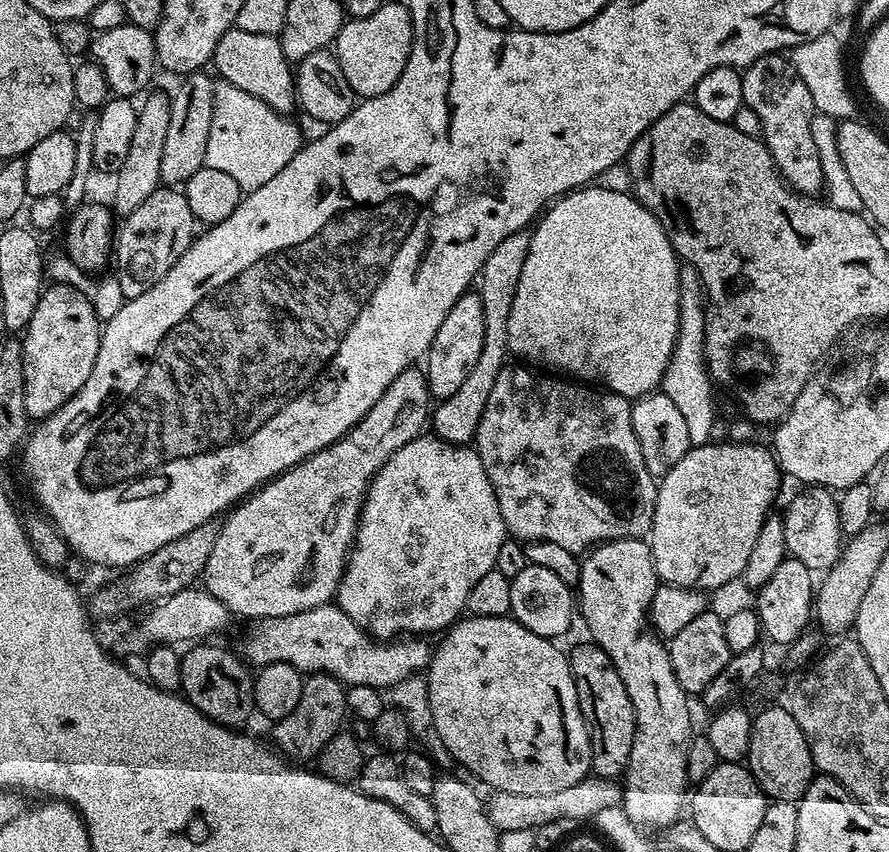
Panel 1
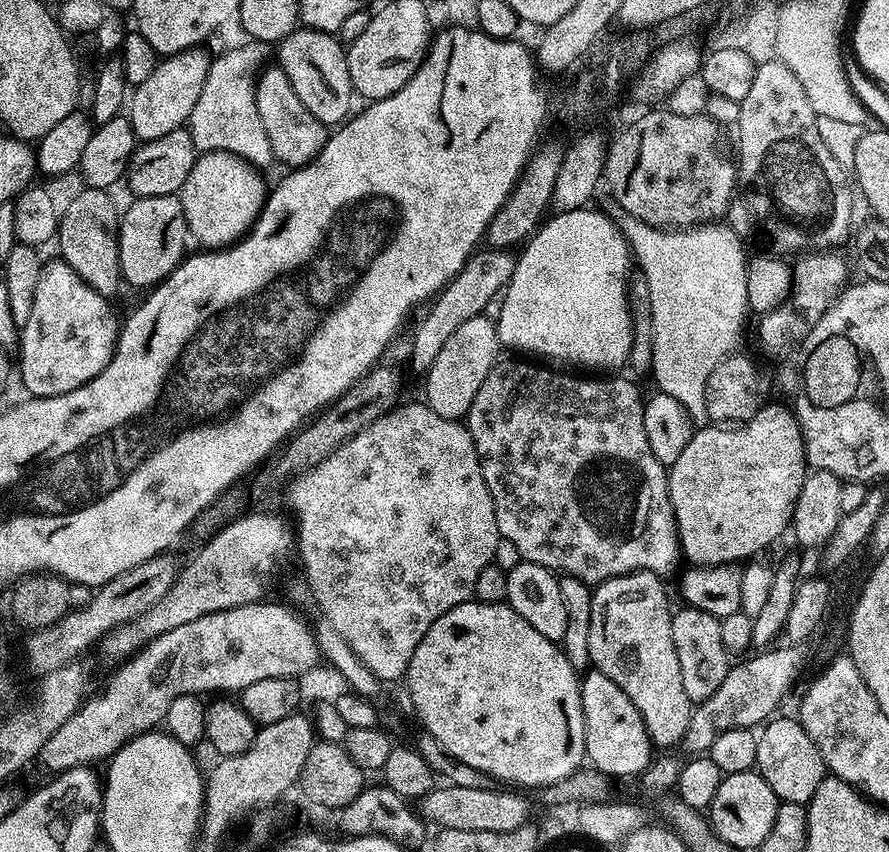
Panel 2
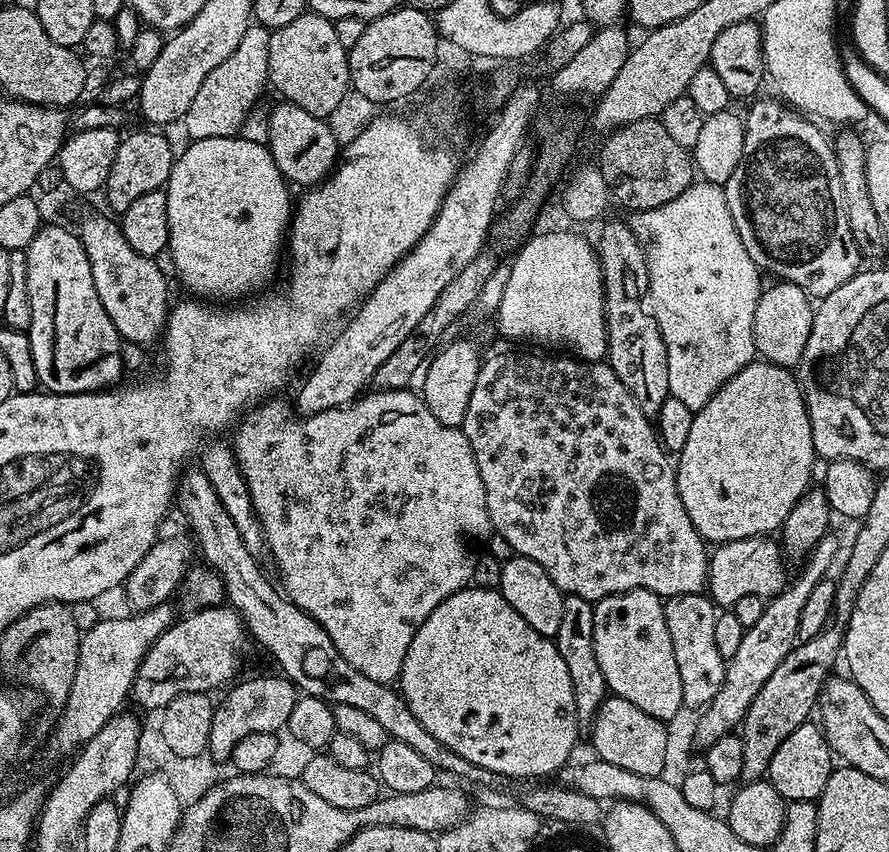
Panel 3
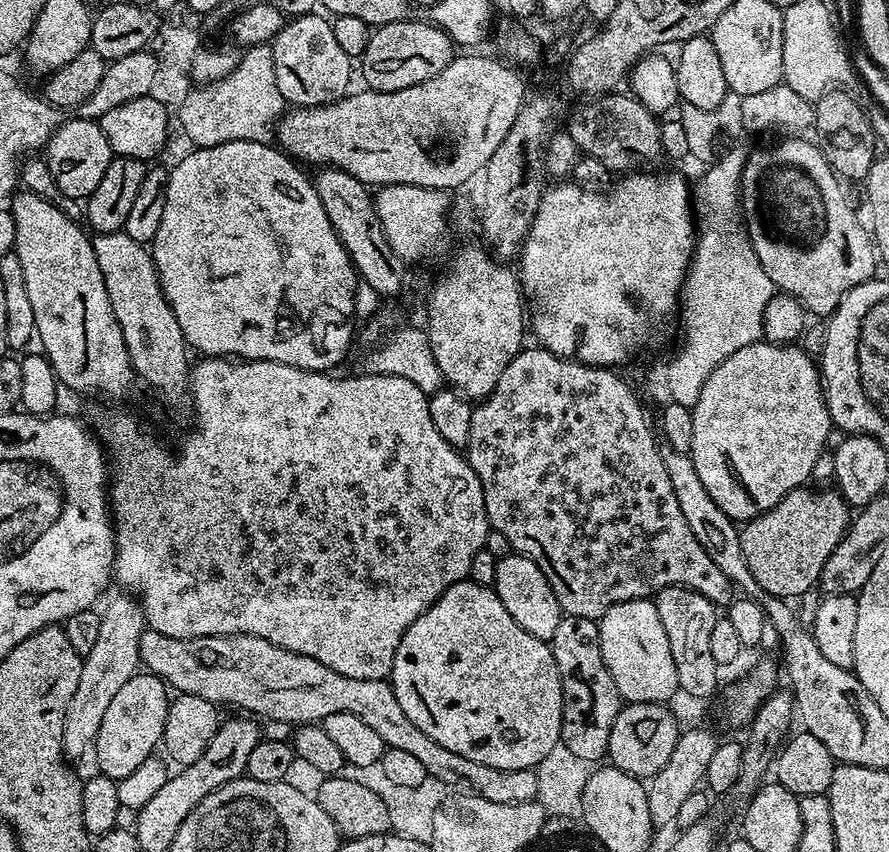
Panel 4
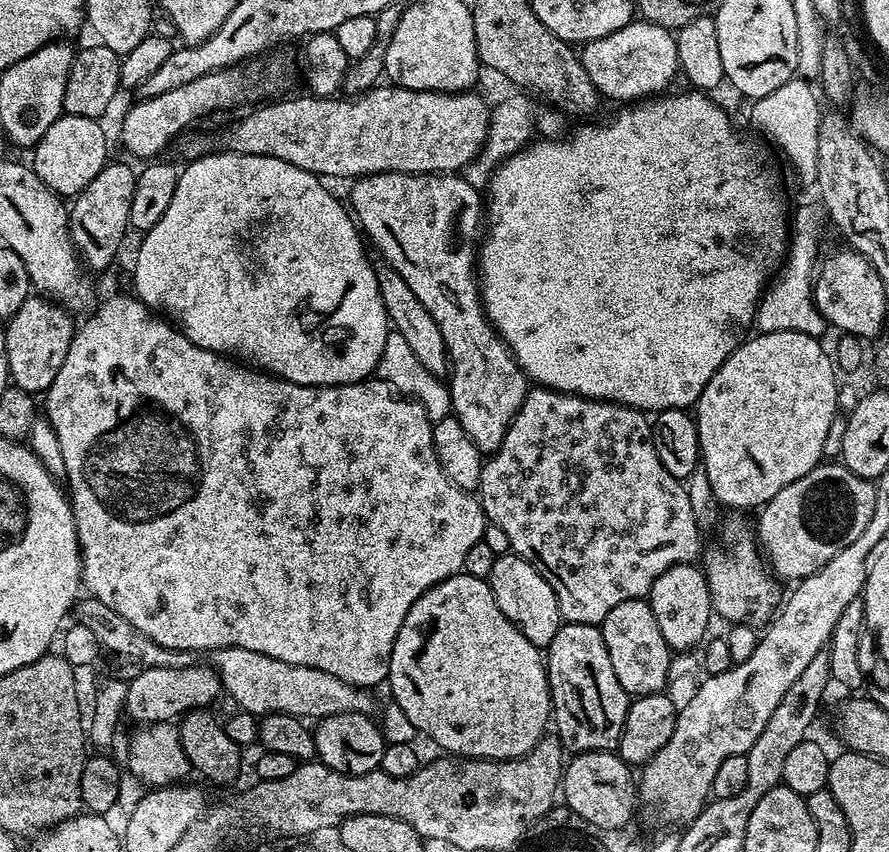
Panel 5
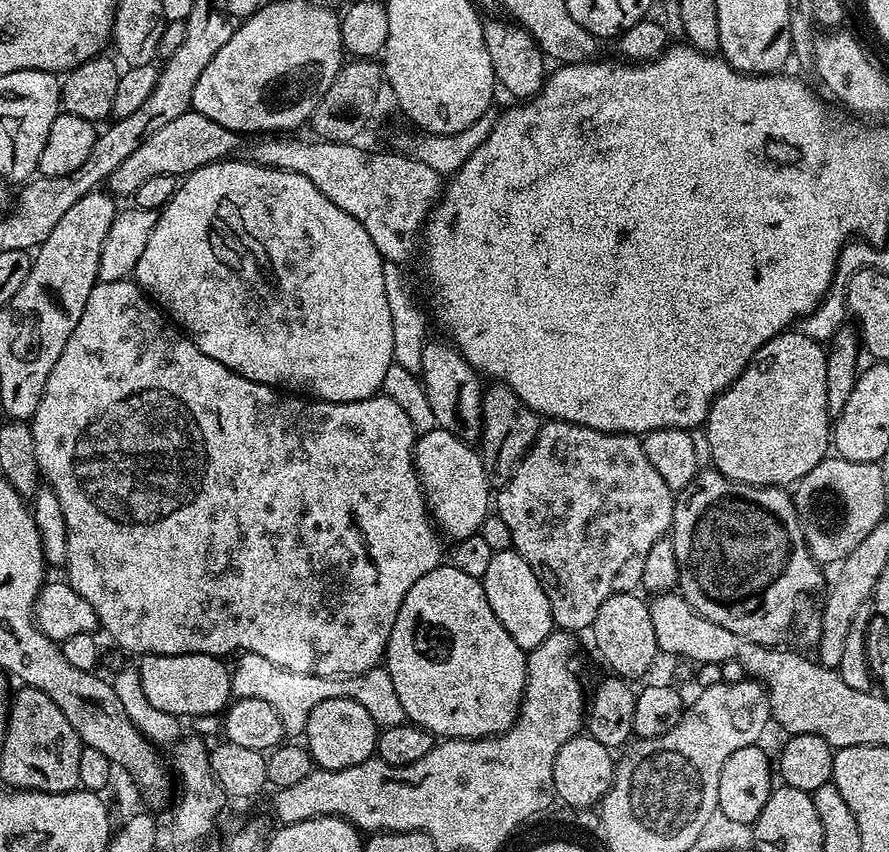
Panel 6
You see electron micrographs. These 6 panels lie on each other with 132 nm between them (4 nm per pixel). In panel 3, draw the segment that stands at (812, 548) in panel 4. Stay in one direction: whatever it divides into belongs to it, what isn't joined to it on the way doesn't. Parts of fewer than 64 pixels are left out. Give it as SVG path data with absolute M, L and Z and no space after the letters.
M768 536L726 542L711 553L706 588L711 599L724 610L731 609L732 605L738 602L738 598L747 596L771 598L790 583L789 574L784 573L784 564L786 565L786 560L779 543Z

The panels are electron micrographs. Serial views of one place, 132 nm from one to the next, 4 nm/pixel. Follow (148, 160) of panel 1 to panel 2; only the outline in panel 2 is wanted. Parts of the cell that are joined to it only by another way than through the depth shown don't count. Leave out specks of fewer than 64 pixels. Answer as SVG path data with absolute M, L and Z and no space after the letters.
M197 46L184 52L165 55L150 76L141 84L135 85L133 92L136 93L131 93L126 115L137 141L162 138L176 128L187 125L194 110L194 102L198 102L198 94L202 94L202 82L206 82L206 74L213 61L213 57L207 56L203 50L203 47Z

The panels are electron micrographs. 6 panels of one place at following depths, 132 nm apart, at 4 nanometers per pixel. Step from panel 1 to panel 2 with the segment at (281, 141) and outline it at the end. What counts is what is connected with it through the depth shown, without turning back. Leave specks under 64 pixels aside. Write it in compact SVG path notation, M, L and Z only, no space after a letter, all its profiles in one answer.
M260 42L244 43L248 44L228 48L213 59L206 82L202 82L202 94L198 94L198 102L194 102L186 127L201 153L229 152L264 170L274 160L270 138L266 138L266 130L262 130L256 101L256 77L261 71L260 59L266 48Z

